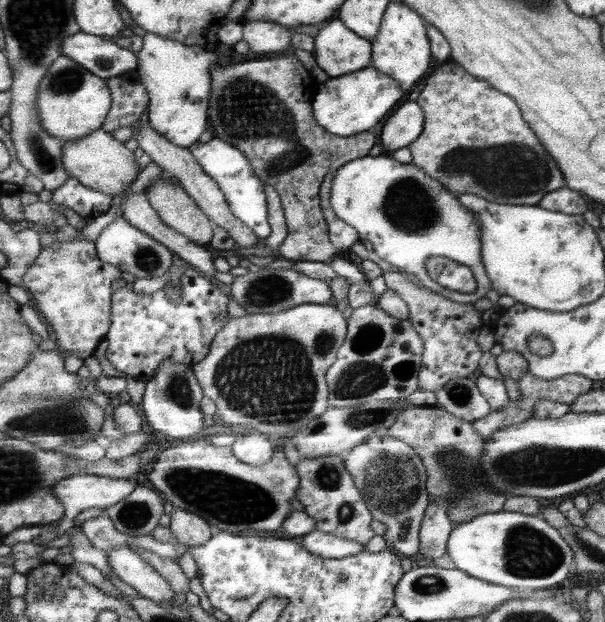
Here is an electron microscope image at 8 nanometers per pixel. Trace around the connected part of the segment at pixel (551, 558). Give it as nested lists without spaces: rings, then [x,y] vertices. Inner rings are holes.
[[[496,512],[454,526],[447,540],[447,553],[458,570],[506,588],[550,588],[562,582],[572,566],[571,547],[544,518],[516,512]]]

